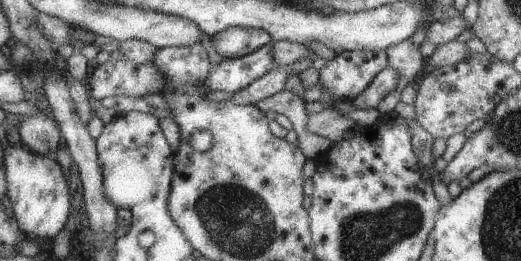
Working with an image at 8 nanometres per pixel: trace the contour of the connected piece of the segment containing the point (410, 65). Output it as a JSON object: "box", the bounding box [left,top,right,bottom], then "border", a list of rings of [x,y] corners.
{"box":[384,40,425,92],"border":[[[408,40],[390,46],[384,51],[386,52],[389,68],[394,69],[397,73],[398,85],[395,92],[399,92],[417,76],[417,72],[423,68],[425,58],[419,52],[419,48]]]}

